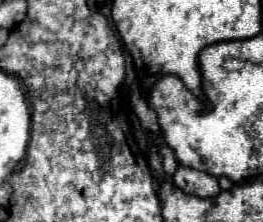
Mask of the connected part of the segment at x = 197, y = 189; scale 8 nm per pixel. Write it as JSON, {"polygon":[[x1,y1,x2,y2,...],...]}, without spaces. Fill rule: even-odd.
{"polygon":[[179,165,175,175,173,175,173,183,193,195,199,197,213,197,217,195,219,189,219,181,215,175,209,175,207,171,199,171,199,169,191,169,185,165]]}

